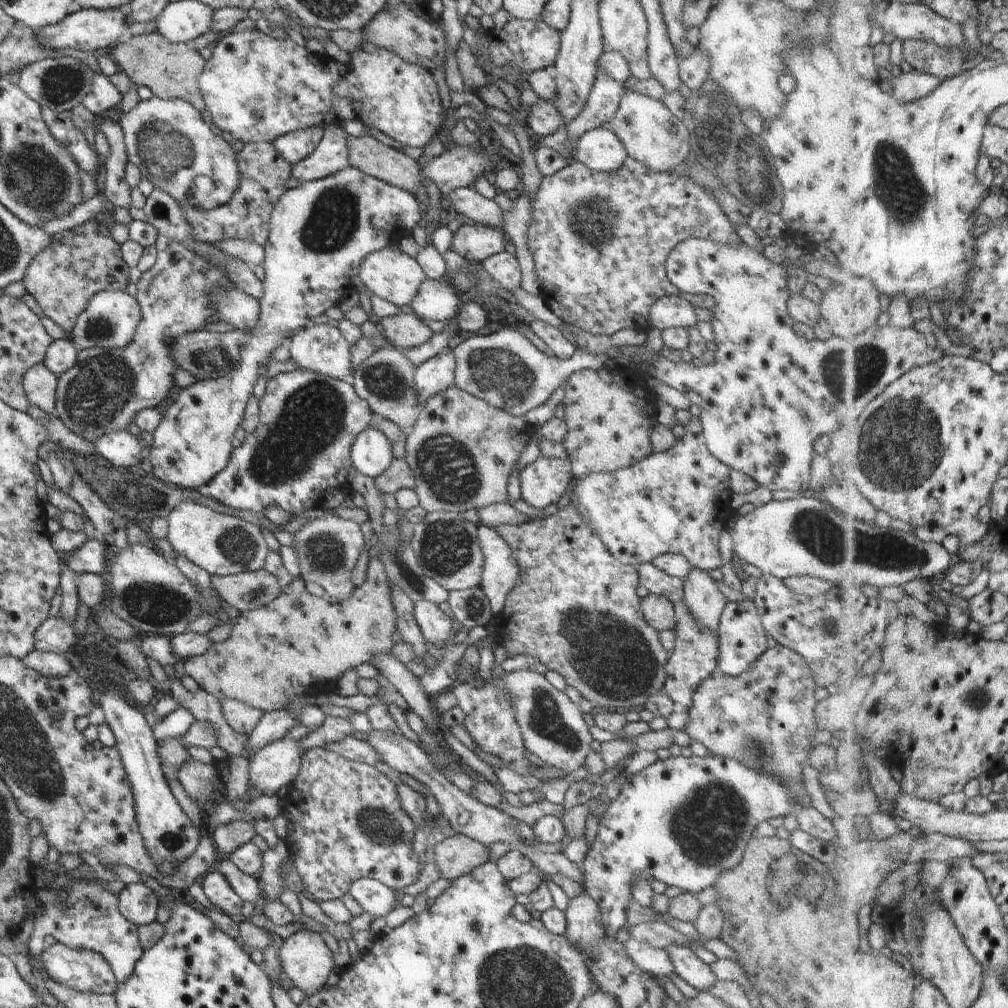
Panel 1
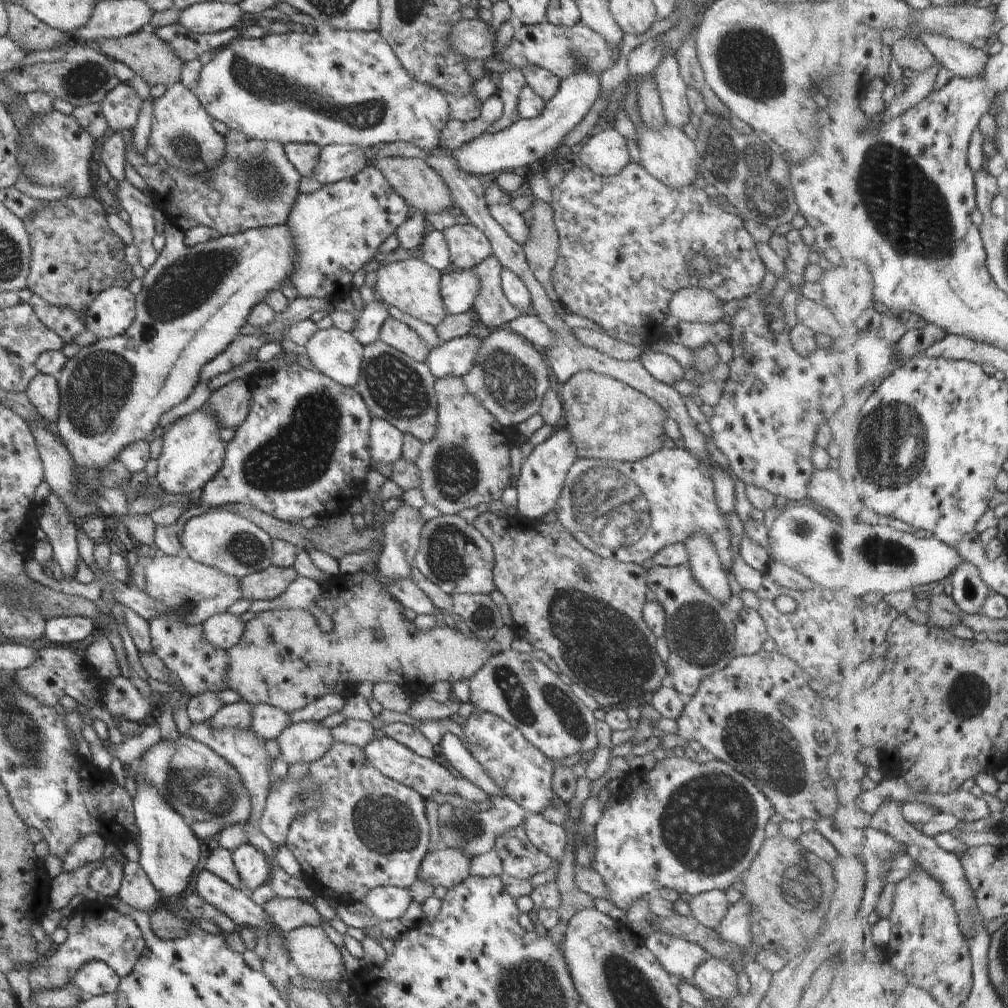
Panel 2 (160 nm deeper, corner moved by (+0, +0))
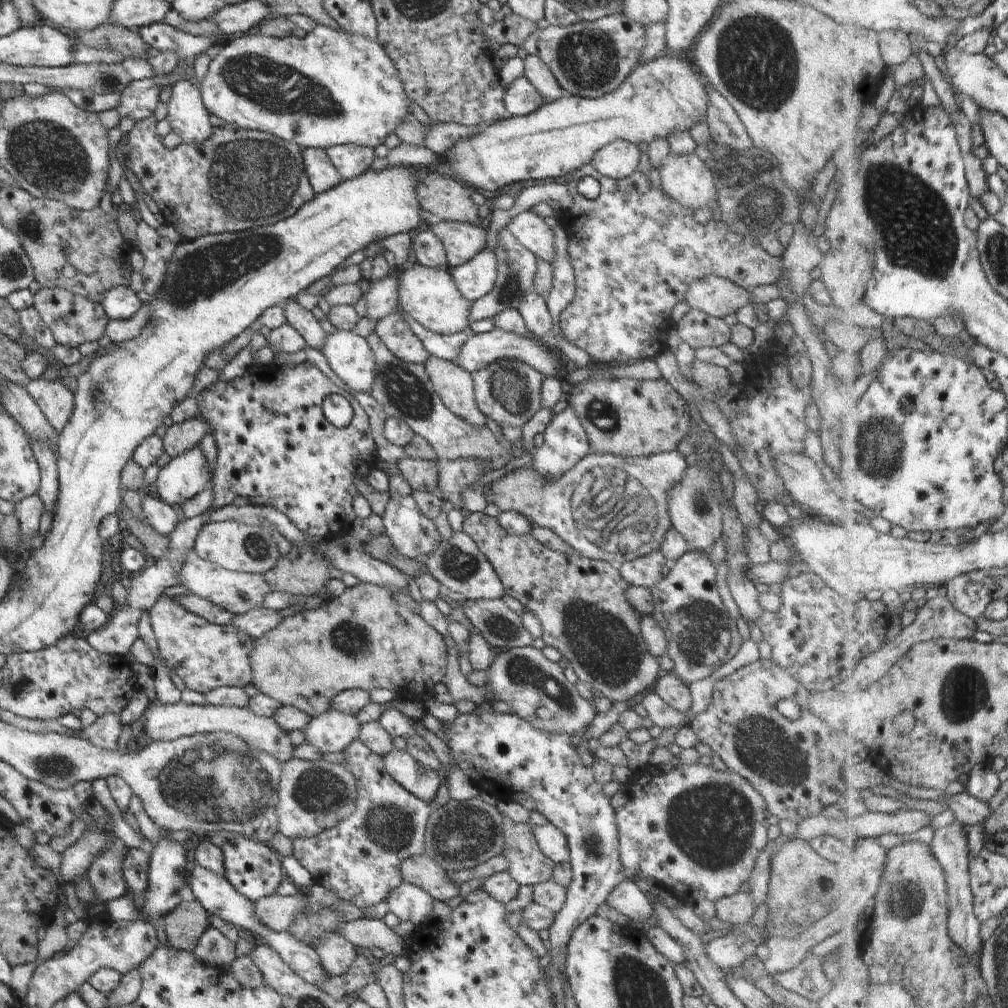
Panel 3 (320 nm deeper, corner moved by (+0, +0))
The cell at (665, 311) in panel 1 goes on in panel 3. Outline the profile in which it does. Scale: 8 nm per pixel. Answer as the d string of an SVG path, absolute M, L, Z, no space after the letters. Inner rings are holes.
M712 275L692 282L686 291L685 301L692 309L723 319L750 304L751 296L750 290Z

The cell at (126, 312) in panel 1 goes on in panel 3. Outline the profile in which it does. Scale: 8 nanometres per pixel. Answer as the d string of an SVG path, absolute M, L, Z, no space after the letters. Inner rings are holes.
M117 286L106 292L101 305L104 307L109 320L129 319L141 307L138 295L131 287Z

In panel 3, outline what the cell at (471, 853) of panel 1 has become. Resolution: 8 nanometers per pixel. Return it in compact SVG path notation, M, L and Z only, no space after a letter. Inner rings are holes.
M424 855L401 860L399 869L404 883L423 888L436 900L444 902L460 894L460 885L447 879L450 873Z

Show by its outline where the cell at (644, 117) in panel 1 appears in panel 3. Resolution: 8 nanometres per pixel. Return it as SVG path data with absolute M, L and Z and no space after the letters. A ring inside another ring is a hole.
M671 152L659 168L663 190L684 208L710 208L717 202L720 207L715 180L708 165L695 153L673 155Z

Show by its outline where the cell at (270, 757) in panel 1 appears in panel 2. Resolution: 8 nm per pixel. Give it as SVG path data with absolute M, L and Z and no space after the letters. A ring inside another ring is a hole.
M300 722L286 726L276 738L280 757L290 767L295 763L319 760L332 746L332 729L319 722Z

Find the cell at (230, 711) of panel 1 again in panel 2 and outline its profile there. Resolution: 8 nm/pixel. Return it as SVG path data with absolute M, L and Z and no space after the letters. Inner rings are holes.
M255 703L250 710L249 729L265 741L276 739L290 725L290 713L264 703Z

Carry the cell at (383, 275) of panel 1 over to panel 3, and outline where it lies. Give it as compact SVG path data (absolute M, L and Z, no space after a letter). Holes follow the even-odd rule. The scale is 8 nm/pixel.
M415 262L408 269L400 271L397 295L399 311L407 312L419 325L422 325L426 330L432 331L433 333L453 335L471 326L471 322L469 321L471 302L465 296L462 296L462 293L453 281L452 275L446 271L436 270L434 267L425 267Z

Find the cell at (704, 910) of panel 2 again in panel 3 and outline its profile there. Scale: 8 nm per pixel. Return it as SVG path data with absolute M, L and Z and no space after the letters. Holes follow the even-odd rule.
M739 892L732 897L715 901L717 917L730 922L736 927L750 923L757 909L757 904L749 892Z

